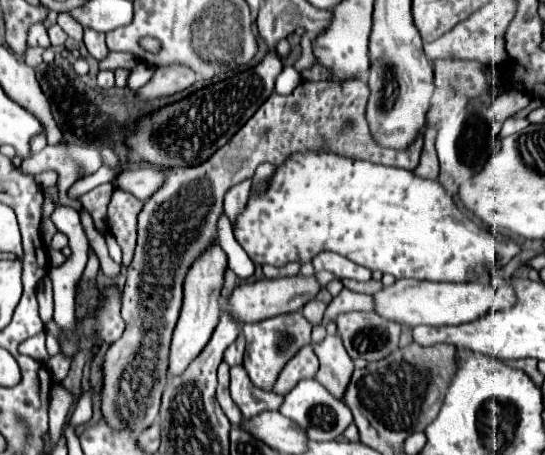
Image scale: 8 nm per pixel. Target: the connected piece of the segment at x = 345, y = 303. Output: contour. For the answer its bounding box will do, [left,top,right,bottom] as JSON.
[324,289,376,323]

